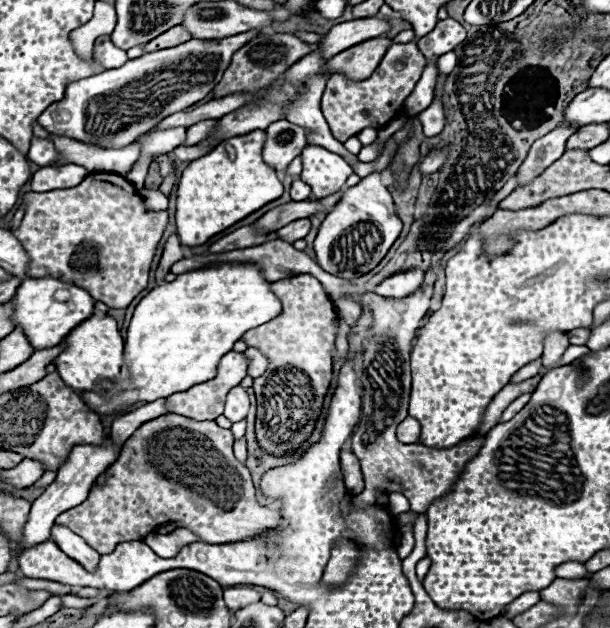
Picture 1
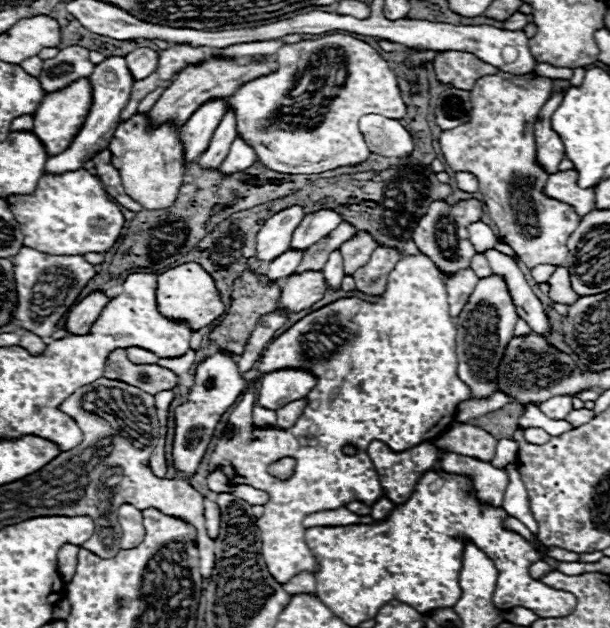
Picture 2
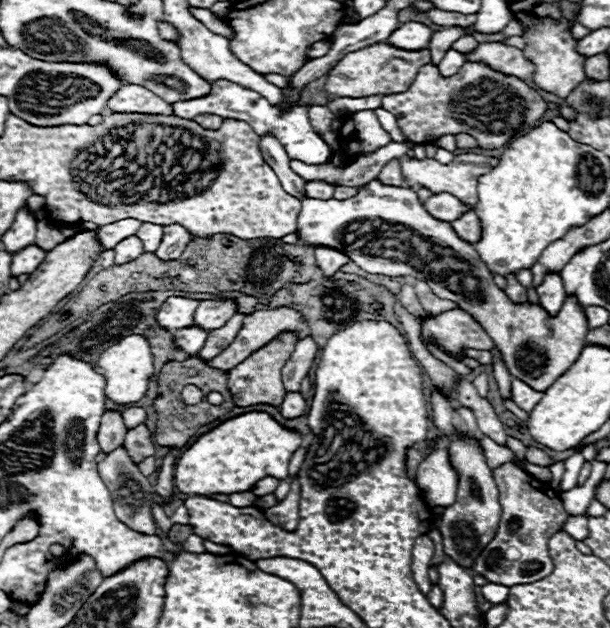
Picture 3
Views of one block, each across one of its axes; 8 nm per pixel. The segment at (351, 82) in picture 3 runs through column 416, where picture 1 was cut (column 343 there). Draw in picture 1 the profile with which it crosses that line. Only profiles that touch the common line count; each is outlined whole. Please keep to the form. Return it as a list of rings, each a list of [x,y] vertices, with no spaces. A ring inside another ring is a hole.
[[[376,38],[376,40],[366,40],[364,44],[356,44],[356,48],[348,48],[326,64],[328,76],[334,72],[342,72],[350,80],[364,80],[372,76],[376,66],[380,64],[382,56],[386,54],[390,46],[390,38]]]

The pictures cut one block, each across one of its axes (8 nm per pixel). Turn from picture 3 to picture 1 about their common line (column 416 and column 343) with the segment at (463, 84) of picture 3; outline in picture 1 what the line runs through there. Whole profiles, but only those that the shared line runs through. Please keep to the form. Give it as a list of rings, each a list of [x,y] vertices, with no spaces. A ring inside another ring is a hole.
[[[412,40],[408,44],[396,44],[396,48],[388,48],[382,62],[368,80],[350,80],[344,78],[344,74],[332,74],[320,102],[320,110],[330,126],[332,136],[340,142],[346,142],[364,128],[374,126],[380,130],[392,118],[400,116],[404,100],[412,94],[412,88],[420,80],[426,66],[428,60],[418,50],[416,40]]]

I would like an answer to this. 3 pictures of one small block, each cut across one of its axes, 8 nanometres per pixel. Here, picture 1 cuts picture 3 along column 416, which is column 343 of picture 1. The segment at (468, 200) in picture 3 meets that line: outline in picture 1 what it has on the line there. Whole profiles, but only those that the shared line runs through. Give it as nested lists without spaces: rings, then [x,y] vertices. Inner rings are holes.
[[[306,146],[302,152],[302,174],[304,180],[312,188],[314,198],[326,198],[344,188],[346,180],[354,170],[344,162],[342,156],[320,148],[320,146]]]

